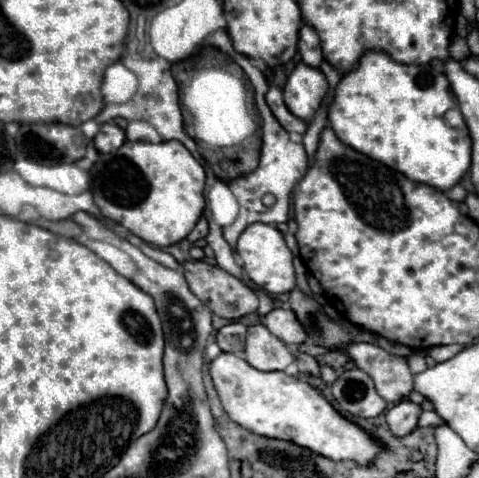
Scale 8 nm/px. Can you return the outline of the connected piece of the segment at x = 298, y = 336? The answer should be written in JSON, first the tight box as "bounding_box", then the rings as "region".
{"bounding_box":[264,308,308,346],"region":[[[274,308],[264,316],[264,326],[288,346],[298,346],[308,338],[306,330],[302,328],[302,324],[298,324],[298,318],[292,310]]]}

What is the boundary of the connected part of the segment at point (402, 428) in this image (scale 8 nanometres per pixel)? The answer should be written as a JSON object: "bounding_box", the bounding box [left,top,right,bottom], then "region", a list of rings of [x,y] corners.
{"bounding_box":[386,400,422,436],"region":[[[410,400],[398,402],[394,408],[386,412],[386,422],[396,436],[406,436],[418,426],[418,418],[422,414],[422,408]]]}

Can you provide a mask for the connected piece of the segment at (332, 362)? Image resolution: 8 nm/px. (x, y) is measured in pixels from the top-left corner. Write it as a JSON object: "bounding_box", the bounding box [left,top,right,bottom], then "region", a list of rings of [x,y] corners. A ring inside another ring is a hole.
{"bounding_box":[318,350,350,370],"region":[[[330,350],[324,356],[318,356],[318,362],[324,362],[328,366],[332,366],[334,370],[344,368],[344,364],[350,360],[350,356],[344,350]]]}

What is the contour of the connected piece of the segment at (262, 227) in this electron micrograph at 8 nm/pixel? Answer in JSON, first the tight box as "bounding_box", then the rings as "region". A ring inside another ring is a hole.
{"bounding_box":[238,224,296,294],"region":[[[250,224],[242,236],[238,238],[238,258],[244,264],[246,274],[250,280],[264,288],[270,294],[284,294],[292,292],[296,288],[296,274],[292,266],[292,252],[284,242],[284,236],[276,230],[276,226],[270,224]]]}

